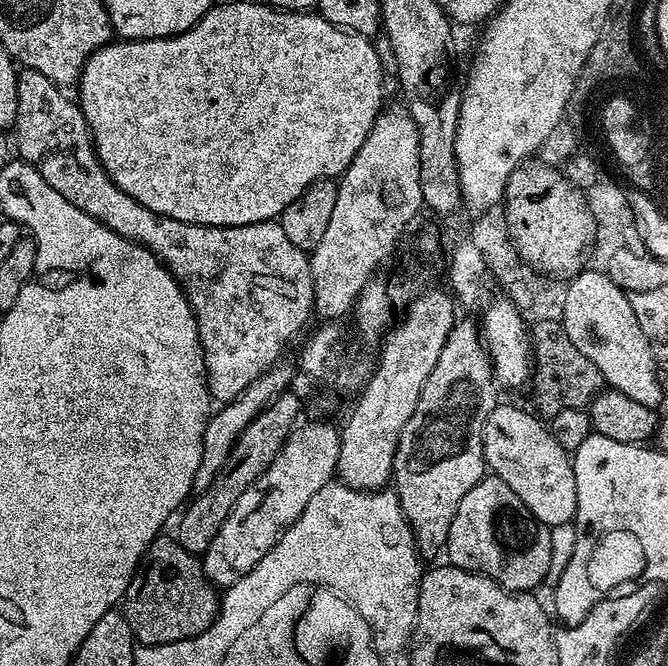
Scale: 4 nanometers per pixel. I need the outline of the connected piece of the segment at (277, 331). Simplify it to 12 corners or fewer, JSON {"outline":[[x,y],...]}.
{"outline":[[19,69],[14,148],[66,202],[148,248],[229,404],[309,327],[268,272],[276,220],[159,216],[101,166],[79,103]]}

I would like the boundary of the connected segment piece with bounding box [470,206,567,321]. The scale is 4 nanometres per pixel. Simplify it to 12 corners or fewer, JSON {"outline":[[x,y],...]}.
{"outline":[[501,207],[481,211],[472,239],[517,309],[561,321],[567,283],[535,273],[509,238]]}

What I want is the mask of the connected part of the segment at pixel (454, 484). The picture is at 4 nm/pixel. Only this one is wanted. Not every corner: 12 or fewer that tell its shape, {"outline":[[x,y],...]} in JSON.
{"outline":[[457,319],[398,438],[395,494],[425,557],[486,475],[498,403]]}

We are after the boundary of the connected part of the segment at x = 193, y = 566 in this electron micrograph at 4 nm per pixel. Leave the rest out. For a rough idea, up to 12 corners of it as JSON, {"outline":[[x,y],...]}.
{"outline":[[161,534],[120,610],[139,645],[197,637],[219,612],[201,559]]}

